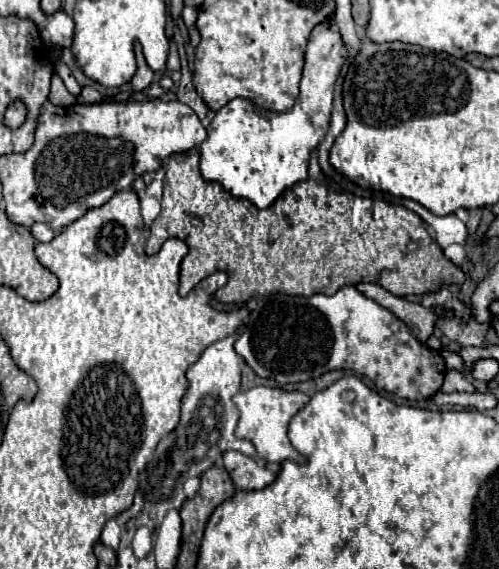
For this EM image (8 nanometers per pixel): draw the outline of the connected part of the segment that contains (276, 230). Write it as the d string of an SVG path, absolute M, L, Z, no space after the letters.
M197 149L171 155L163 179L161 213L151 225L145 253L155 255L169 237L177 237L189 247L189 253L181 261L179 293L185 297L201 279L215 271L223 271L231 277L227 285L219 289L221 303L243 305L245 301L249 301L249 297L261 297L269 293L299 297L311 297L315 293L333 295L343 285L357 283L377 283L393 295L407 297L435 293L443 285L461 285L465 281L461 267L453 265L443 255L441 247L431 239L425 223L417 213L405 209L403 205L391 205L381 199L361 199L333 187L319 169L317 151L311 153L309 179L295 183L291 189L281 193L277 201L267 209L257 209L251 201L235 199L231 193L225 193L219 183L205 181L199 171Z

